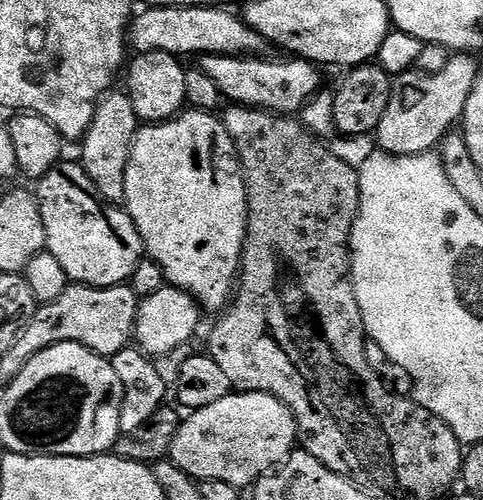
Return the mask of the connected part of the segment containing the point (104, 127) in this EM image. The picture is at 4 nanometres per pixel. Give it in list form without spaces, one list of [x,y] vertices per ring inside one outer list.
[[[110,91],[101,98],[91,121],[91,127],[79,142],[79,148],[81,148],[79,163],[87,171],[91,183],[101,188],[102,197],[110,203],[124,198],[125,172],[138,128],[139,122],[135,115],[135,107],[131,107],[128,92]]]

